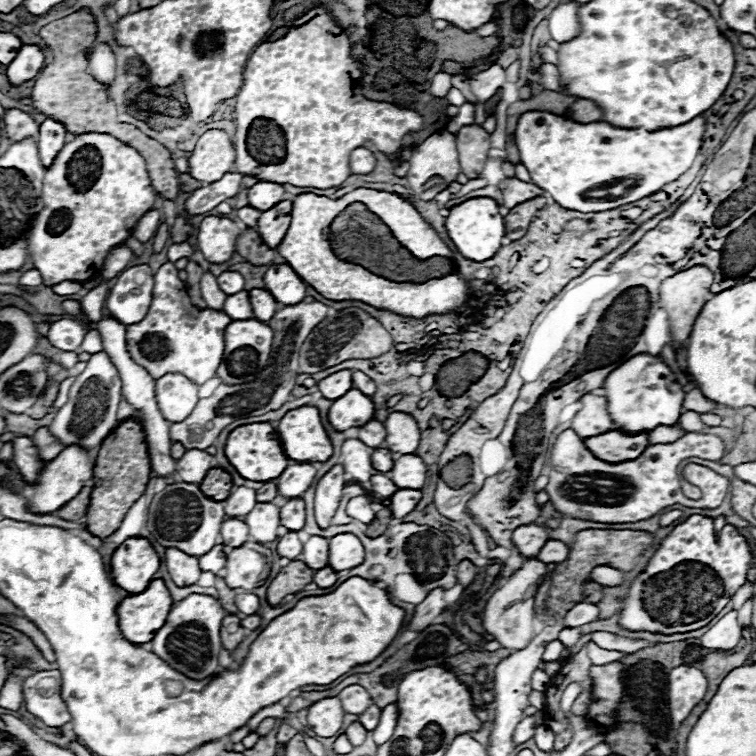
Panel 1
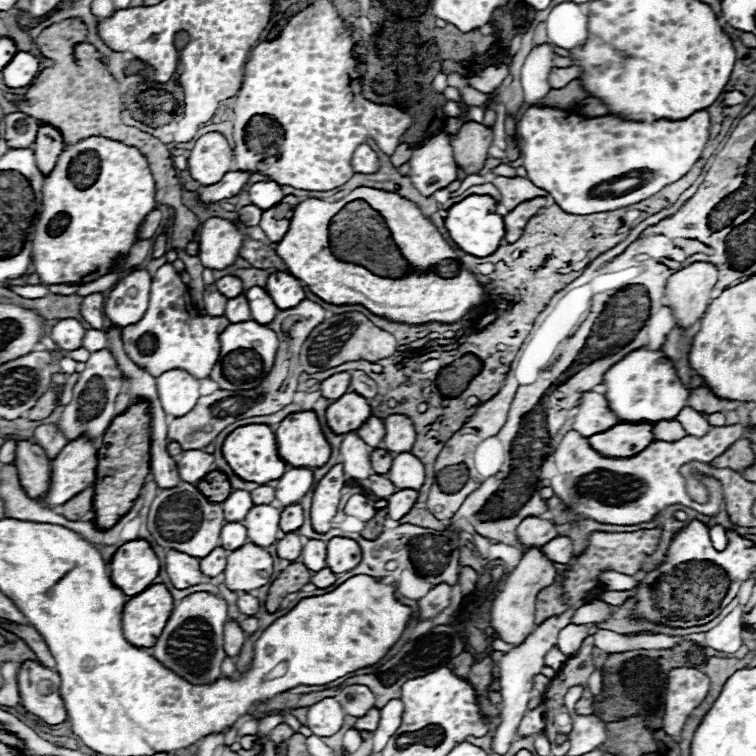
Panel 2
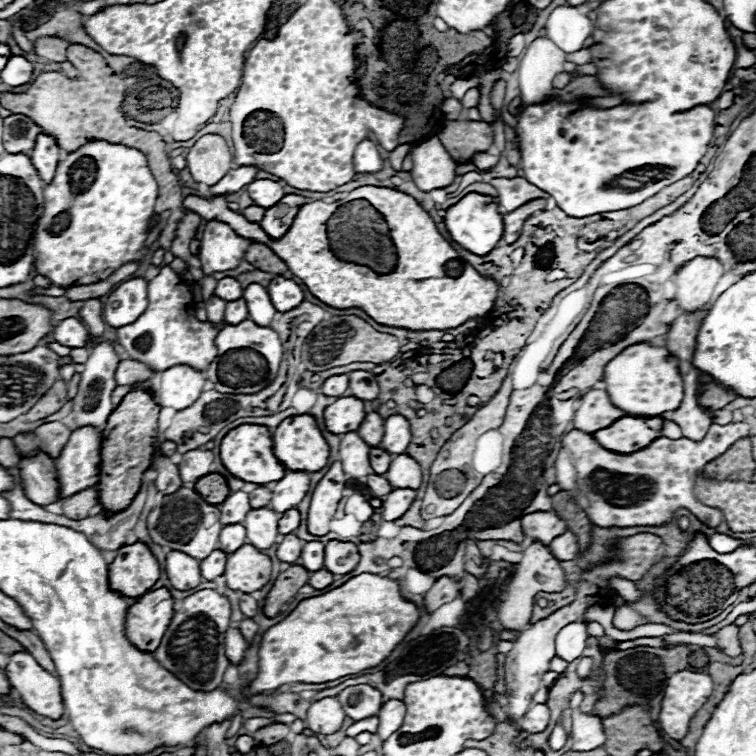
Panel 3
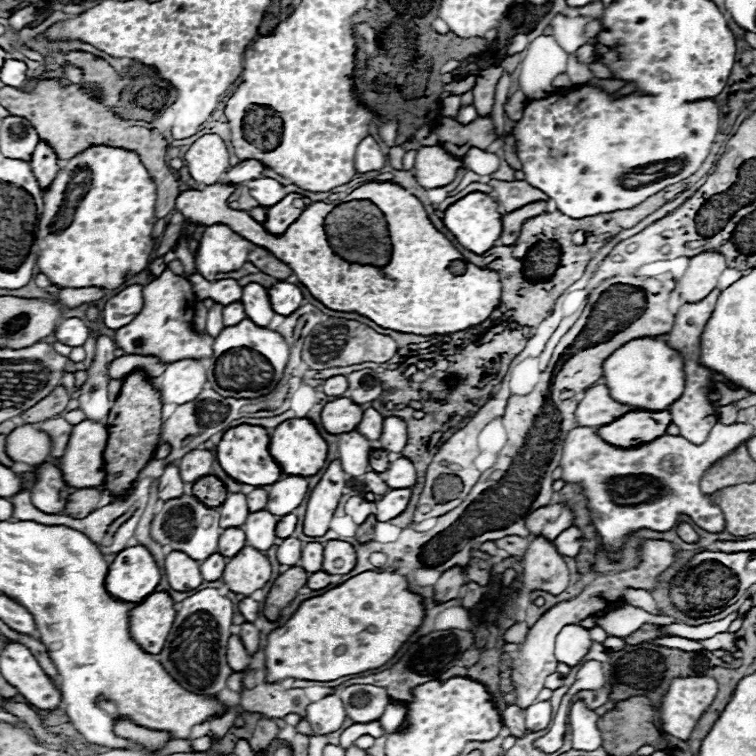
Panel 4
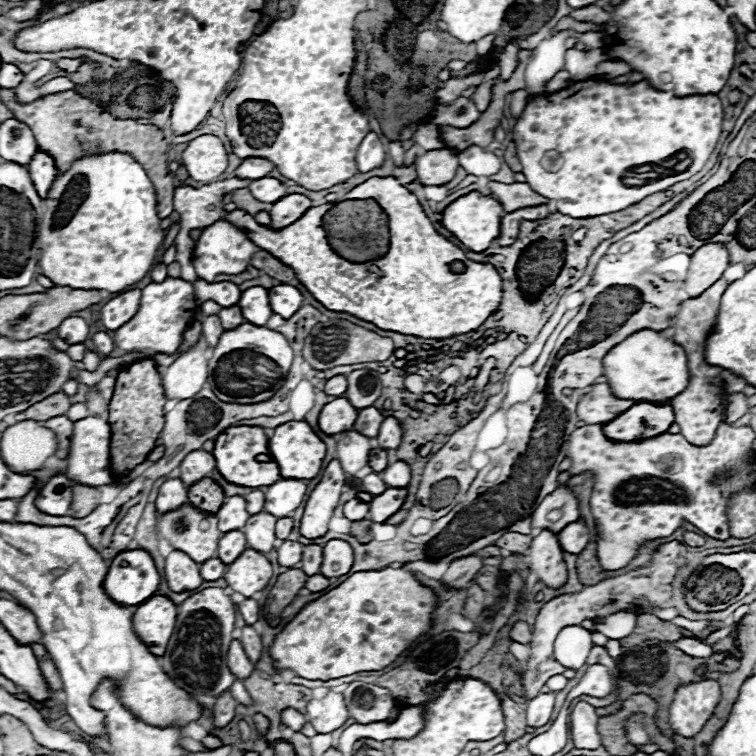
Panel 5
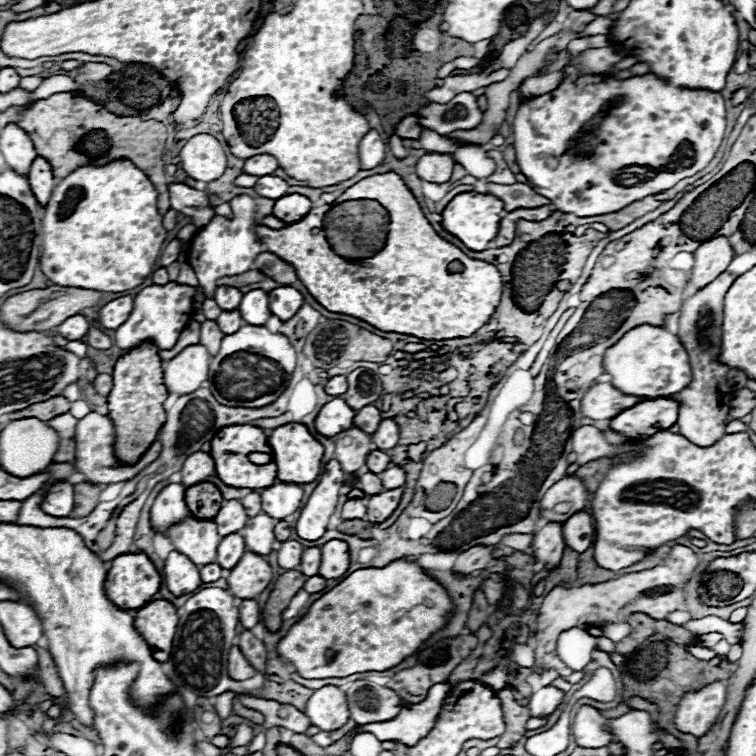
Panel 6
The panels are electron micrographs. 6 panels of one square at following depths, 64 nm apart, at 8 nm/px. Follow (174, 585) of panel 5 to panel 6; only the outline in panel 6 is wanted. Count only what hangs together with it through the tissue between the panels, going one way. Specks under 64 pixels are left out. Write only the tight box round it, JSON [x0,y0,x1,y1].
[164,550,202,596]

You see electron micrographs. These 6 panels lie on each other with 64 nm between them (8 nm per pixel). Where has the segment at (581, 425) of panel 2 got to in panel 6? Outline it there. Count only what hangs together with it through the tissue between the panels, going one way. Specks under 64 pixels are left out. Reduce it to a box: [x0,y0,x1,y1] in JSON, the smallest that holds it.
[582,384,638,420]

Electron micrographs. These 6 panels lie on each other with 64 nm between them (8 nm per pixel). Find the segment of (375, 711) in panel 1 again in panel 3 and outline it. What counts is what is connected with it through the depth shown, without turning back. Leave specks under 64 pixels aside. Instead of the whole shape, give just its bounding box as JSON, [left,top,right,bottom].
[346,716,378,738]

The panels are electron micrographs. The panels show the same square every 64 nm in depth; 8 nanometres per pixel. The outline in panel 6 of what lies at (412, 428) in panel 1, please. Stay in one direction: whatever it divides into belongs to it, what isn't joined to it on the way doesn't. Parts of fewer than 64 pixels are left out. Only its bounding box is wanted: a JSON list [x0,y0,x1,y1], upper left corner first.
[372,418,400,452]

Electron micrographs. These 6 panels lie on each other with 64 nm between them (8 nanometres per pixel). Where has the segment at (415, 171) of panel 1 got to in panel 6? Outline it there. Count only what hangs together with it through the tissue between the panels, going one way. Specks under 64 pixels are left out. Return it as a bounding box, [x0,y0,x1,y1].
[416,154,454,184]

